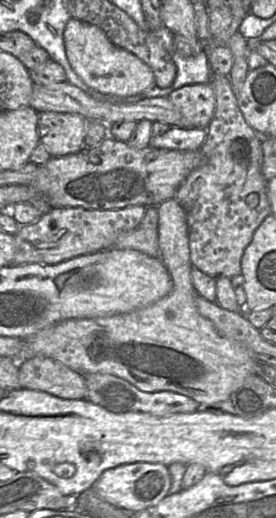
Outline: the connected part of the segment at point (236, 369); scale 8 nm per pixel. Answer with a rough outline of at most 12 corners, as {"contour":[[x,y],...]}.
{"contour":[[157,206],[173,288],[22,339],[81,374],[223,401],[259,361],[194,303],[186,214]]}

